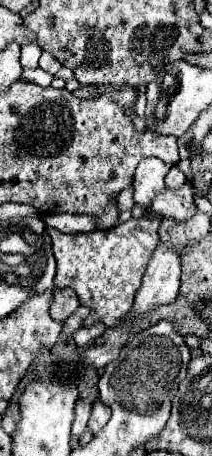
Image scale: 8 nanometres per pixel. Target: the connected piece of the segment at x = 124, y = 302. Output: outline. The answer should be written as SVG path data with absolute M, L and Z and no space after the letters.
M129 219L111 231L91 231L91 233L61 233L47 227L53 241L53 255L57 259L55 287L71 287L79 303L91 309L85 325L103 321L107 327L115 327L133 307L135 291L143 279L143 271L159 243L157 229L159 219Z

